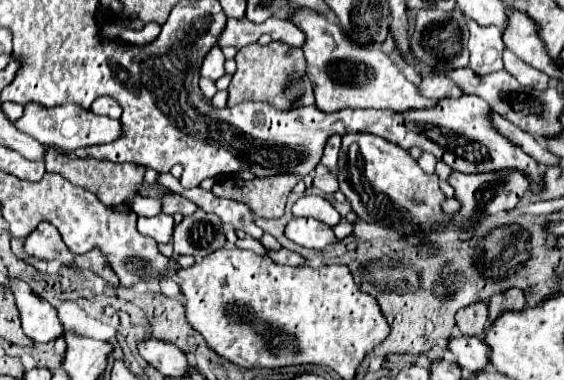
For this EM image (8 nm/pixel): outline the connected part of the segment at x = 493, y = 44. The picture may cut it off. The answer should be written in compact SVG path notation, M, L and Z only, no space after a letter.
M468 21L470 27L470 39L468 39L468 49L470 49L470 69L474 73L486 75L502 69L502 33L490 25L490 27L480 27L474 21Z

